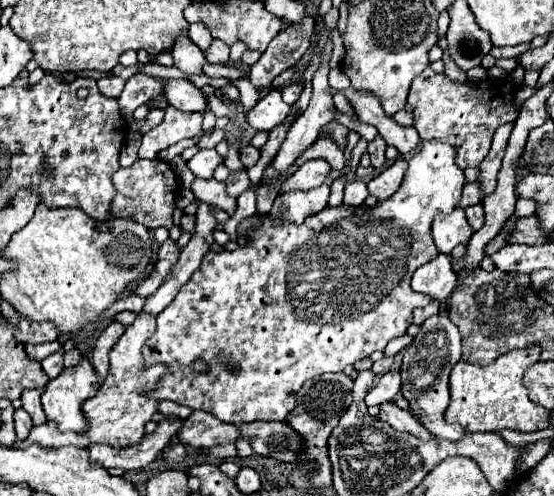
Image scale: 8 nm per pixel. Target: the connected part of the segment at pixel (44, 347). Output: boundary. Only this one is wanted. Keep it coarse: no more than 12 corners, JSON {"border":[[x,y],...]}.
{"border":[[59,342],[25,344],[29,358],[41,362],[61,348]]}

